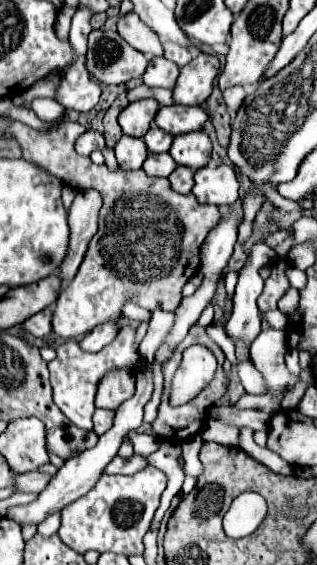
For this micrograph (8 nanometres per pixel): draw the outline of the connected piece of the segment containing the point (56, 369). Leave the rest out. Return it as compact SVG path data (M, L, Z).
M122 327L114 339L114 343L106 345L102 351L98 353L86 353L78 347L76 341L66 341L56 349L56 359L52 359L48 363L50 367L50 383L54 389L54 403L58 405L58 409L80 429L90 431L92 429L92 413L94 413L94 393L96 393L96 385L98 379L116 367L136 367L142 363L138 351L132 347L134 341L134 329L132 327Z

